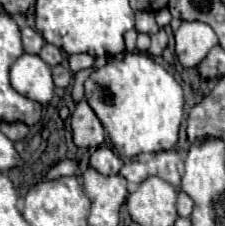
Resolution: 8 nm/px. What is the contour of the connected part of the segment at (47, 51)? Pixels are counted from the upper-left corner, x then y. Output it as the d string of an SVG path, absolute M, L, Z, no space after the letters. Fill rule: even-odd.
M45 44L39 56L41 56L41 58L43 58L43 62L47 62L49 66L57 66L57 64L61 64L61 50L59 50L57 46Z

